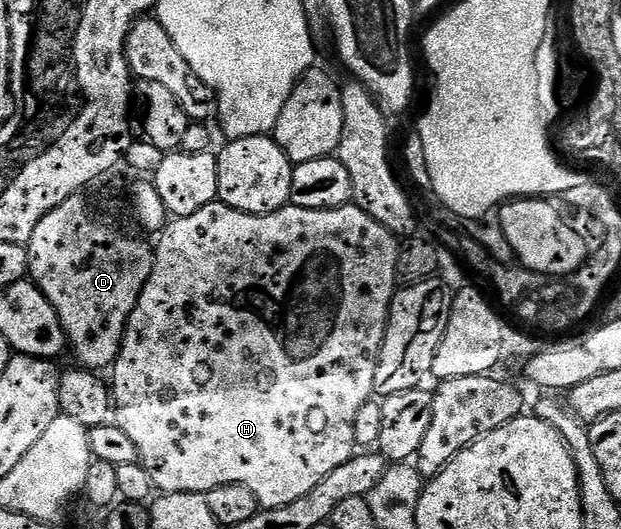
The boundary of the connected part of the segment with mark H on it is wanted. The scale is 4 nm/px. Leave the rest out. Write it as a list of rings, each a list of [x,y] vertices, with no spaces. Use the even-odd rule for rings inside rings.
[[[213,202],[202,206],[202,210],[194,210],[194,214],[189,216],[178,216],[169,219],[166,227],[159,233],[158,239],[160,241],[155,241],[154,244],[152,273],[134,306],[134,310],[128,316],[128,321],[124,327],[124,337],[120,343],[120,353],[116,356],[116,361],[110,365],[110,373],[112,372],[110,391],[114,405],[114,422],[130,437],[130,442],[134,442],[134,446],[138,446],[140,463],[150,474],[150,482],[157,493],[186,494],[187,492],[203,492],[207,494],[210,490],[214,490],[214,486],[241,484],[250,490],[254,490],[261,509],[290,506],[290,502],[294,502],[297,498],[302,498],[302,494],[314,490],[314,486],[318,486],[318,482],[322,482],[322,478],[326,478],[326,474],[330,474],[330,470],[338,470],[338,466],[342,466],[342,462],[346,462],[351,456],[357,455],[358,445],[354,438],[354,418],[358,415],[358,410],[362,410],[362,406],[366,406],[366,402],[373,399],[374,374],[380,361],[380,347],[384,341],[384,331],[388,328],[388,312],[392,308],[392,297],[398,291],[396,263],[400,253],[400,244],[397,237],[390,230],[386,230],[386,226],[382,226],[374,218],[370,218],[370,214],[366,214],[352,202],[343,204],[341,208],[294,208],[285,206],[276,212],[262,214],[261,216],[246,214],[242,210],[234,210],[225,204]]]

